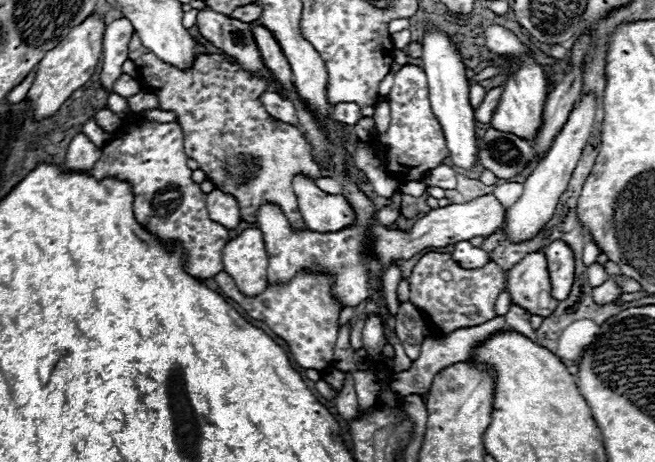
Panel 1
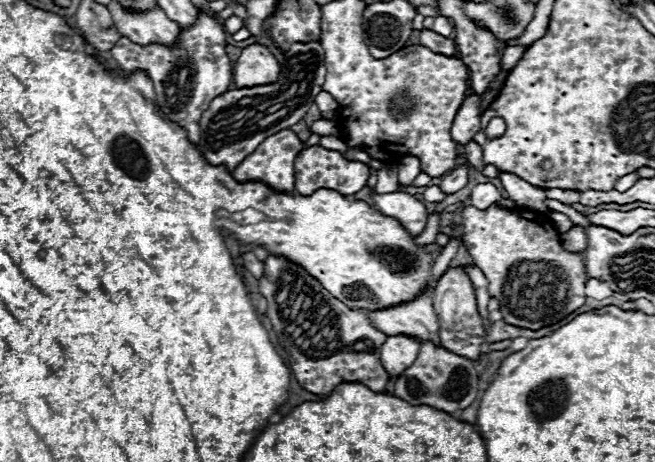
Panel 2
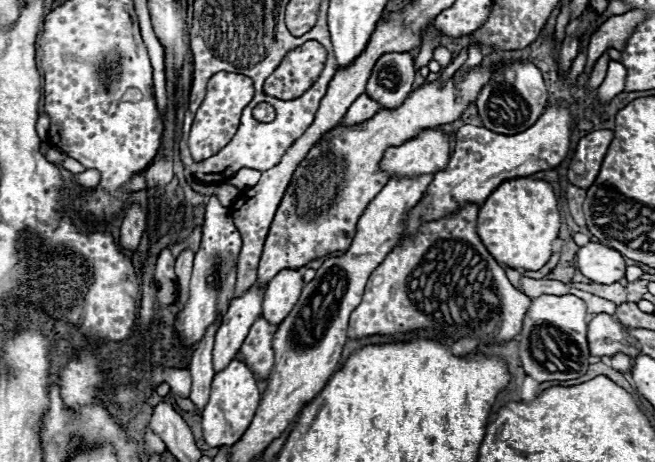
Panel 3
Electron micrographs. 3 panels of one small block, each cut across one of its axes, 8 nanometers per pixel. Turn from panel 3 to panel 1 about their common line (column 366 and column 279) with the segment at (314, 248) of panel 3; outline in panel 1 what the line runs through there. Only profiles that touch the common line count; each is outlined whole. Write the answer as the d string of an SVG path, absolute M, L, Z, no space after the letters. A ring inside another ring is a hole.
M136 32L132 34L132 40L130 40L128 58L136 64L138 76L146 80L148 92L158 96L160 110L176 112L178 124L182 126L182 132L186 132L186 140L184 140L186 156L198 162L198 168L204 170L206 178L218 190L230 192L238 200L242 220L256 222L258 208L264 202L276 202L282 208L282 212L286 212L286 218L290 220L290 224L294 224L294 228L304 228L302 216L298 212L296 196L292 192L292 178L294 174L306 174L316 180L320 178L320 166L316 164L312 156L312 148L308 146L302 132L292 124L274 120L260 104L260 94L268 90L264 80L250 76L238 64L226 60L220 54L198 56L198 64L194 64L190 72L178 72L174 66L158 60L148 48L144 48Z

